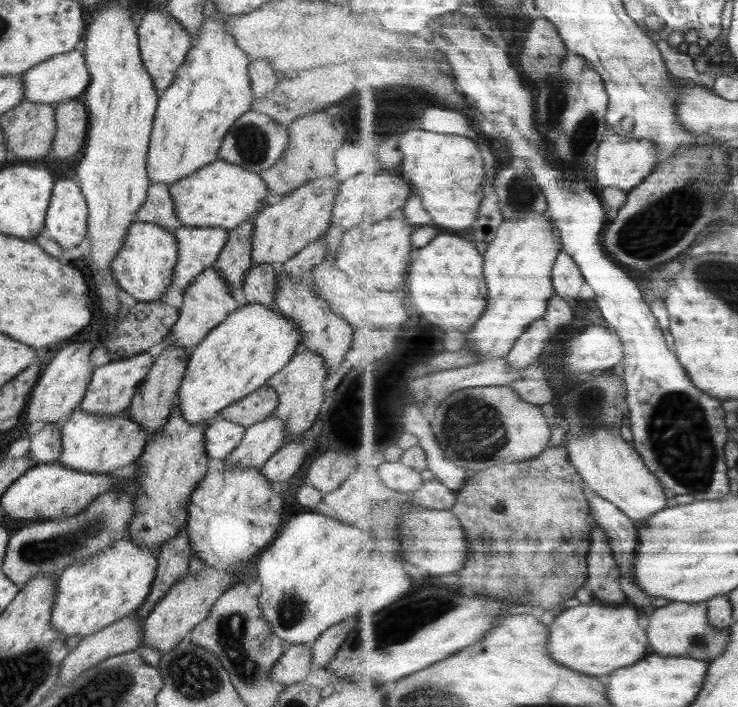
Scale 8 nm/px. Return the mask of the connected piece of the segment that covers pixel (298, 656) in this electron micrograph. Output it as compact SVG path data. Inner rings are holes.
M292 644L276 660L269 679L290 686L302 682L308 676L312 662L312 644Z

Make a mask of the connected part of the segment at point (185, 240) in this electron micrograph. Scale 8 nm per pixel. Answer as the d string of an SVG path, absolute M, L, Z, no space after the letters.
M181 225L172 231L176 238L178 260L173 270L171 288L188 288L194 279L209 266L213 265L226 245L229 231L218 227L185 227Z

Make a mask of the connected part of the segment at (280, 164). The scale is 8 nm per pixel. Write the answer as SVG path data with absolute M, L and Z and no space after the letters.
M316 110L314 113L292 120L286 130L288 130L288 147L283 157L272 164L268 171L259 173L260 178L266 183L267 190L282 197L316 179L336 178L335 152L345 142L344 123L340 115L330 115L326 110Z

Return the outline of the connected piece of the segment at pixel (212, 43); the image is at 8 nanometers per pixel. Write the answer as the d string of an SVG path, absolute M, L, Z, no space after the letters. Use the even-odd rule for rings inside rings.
M218 12L216 19L203 18L198 36L194 36L195 45L190 47L184 62L177 70L176 78L160 92L147 150L147 176L150 182L170 185L200 171L206 164L212 164L218 158L217 154L226 133L251 109L254 102L248 74L251 60L225 29L225 20L229 16L230 14Z

